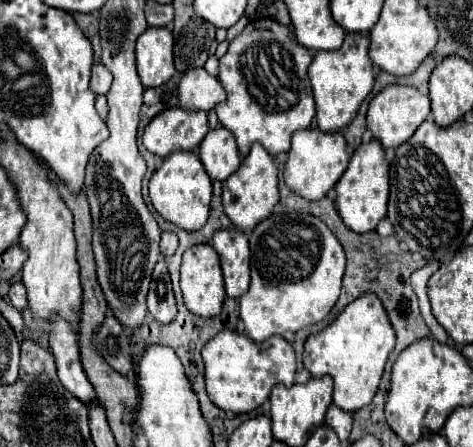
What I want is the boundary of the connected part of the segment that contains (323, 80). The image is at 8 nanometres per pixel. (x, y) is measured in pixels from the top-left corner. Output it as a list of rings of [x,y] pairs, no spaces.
[[[350,32],[340,50],[318,52],[314,56],[308,76],[310,76],[310,84],[312,84],[312,92],[316,100],[316,122],[320,130],[330,132],[330,130],[340,130],[348,126],[354,120],[358,106],[372,90],[374,68],[368,58],[368,46],[370,46],[368,36]]]

